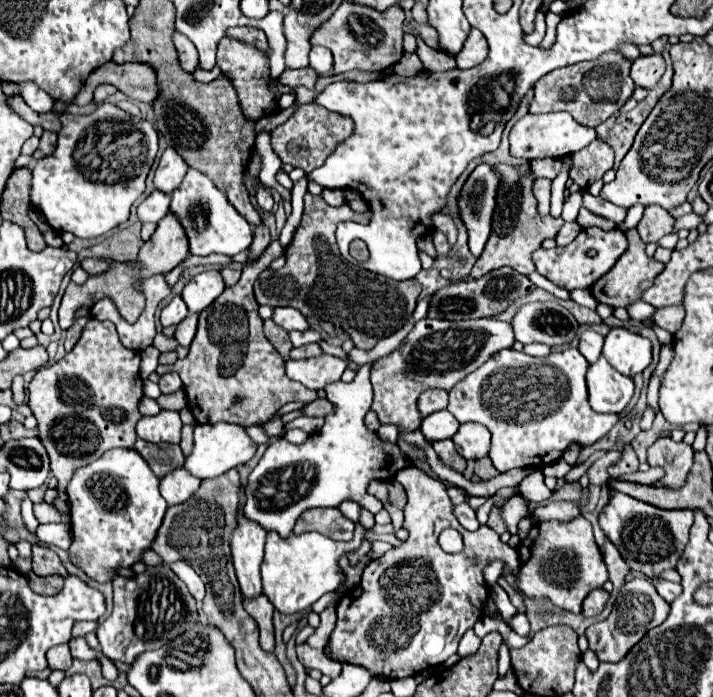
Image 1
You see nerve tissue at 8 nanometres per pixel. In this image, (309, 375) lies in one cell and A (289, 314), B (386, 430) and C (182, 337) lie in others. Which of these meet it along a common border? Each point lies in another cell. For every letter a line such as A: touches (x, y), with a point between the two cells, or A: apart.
A: apart
B: apart
C: apart

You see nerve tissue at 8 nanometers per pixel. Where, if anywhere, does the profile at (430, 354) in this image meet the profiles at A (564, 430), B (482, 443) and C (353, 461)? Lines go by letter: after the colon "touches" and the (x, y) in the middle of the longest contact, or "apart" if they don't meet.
A: touches (478, 366)
B: apart
C: touches (371, 385)

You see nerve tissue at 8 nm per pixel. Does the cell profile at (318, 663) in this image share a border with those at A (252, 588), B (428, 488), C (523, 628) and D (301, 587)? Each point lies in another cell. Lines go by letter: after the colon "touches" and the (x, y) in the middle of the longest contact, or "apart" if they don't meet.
A: apart
B: touches (332, 658)
C: apart
D: apart

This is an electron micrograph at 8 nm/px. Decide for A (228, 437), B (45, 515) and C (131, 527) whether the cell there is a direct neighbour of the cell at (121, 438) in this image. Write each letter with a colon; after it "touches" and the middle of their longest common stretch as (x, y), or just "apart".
A: apart
B: touches (58, 510)
C: touches (87, 465)

